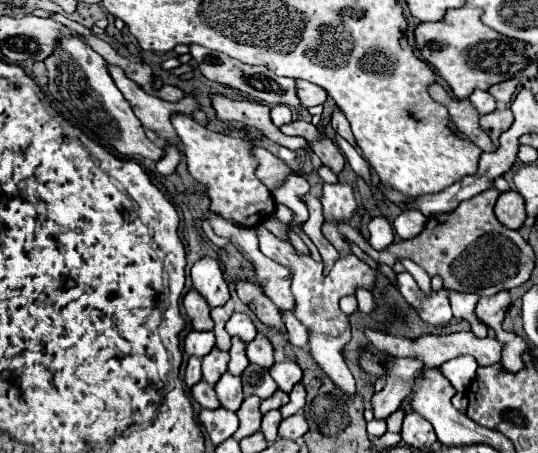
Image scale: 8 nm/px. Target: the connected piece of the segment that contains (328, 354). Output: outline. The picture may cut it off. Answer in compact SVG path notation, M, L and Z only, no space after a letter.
M257 226L255 232L259 236L259 250L265 256L269 256L271 260L275 260L283 266L289 266L293 272L291 292L297 300L293 314L311 330L309 348L311 348L315 362L319 362L319 366L323 366L323 370L327 370L327 376L331 376L335 386L343 388L345 394L355 394L355 378L343 358L343 346L351 340L351 328L349 328L347 314L343 314L339 308L339 298L347 296L347 294L355 294L357 288L373 290L375 282L377 282L375 272L357 256L341 256L331 270L323 270L321 264L317 264L311 256L299 254L289 242L279 240L267 228Z

